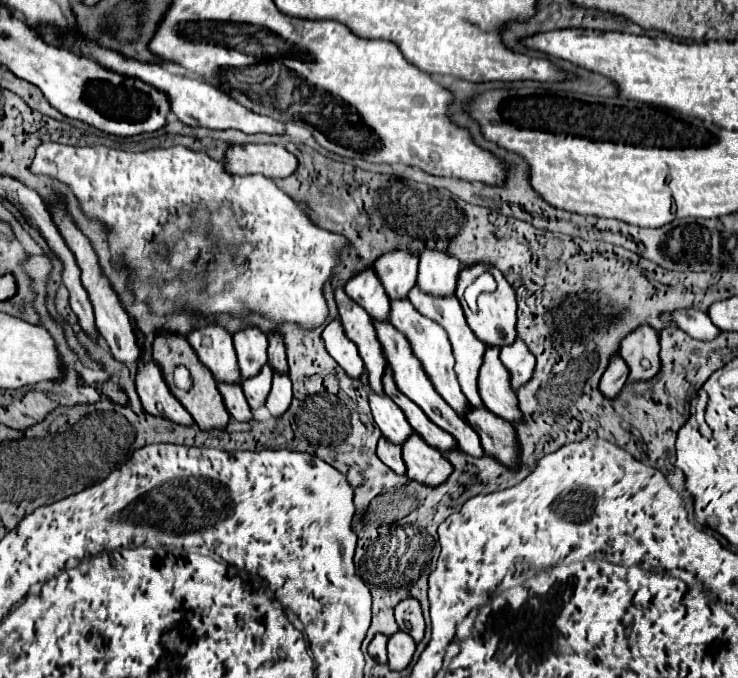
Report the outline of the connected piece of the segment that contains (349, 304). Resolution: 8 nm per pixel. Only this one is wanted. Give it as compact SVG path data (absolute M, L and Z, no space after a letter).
M342 288L336 290L336 304L338 304L344 332L358 346L360 358L366 364L372 392L384 394L382 378L388 368L388 362L384 360L384 354L380 352L380 342L378 342L372 318L364 312L364 308L360 308L352 298L348 298Z

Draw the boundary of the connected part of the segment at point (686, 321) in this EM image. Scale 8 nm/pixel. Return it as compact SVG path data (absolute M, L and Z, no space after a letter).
M698 310L674 312L672 318L688 336L696 340L714 340L722 332L718 326L714 326L714 322L706 312L698 312Z

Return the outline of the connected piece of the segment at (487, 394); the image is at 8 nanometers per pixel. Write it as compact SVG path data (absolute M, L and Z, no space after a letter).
M486 348L484 364L480 368L480 396L484 406L502 420L508 420L510 424L520 424L524 420L516 392L508 384L508 370L500 364L498 348Z

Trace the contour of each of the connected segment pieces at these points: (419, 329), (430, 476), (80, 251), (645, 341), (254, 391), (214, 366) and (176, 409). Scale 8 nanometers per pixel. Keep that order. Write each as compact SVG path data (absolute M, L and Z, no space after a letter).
M396 300L396 302L392 302L392 318L390 318L390 324L408 338L414 356L422 362L422 368L424 368L424 372L428 374L430 382L434 384L436 392L452 406L452 410L454 410L460 418L466 420L466 414L468 414L472 408L470 408L470 404L468 404L466 396L462 394L460 384L458 384L458 380L456 380L454 356L452 356L452 348L450 348L450 342L448 342L448 336L446 336L444 328L440 328L436 322L420 316L420 314L416 312L416 308L412 308L410 300Z
M412 434L402 446L402 458L406 462L406 476L426 486L440 486L454 472L454 466L448 464L448 458L428 446L418 434Z
M50 212L50 214L54 218L54 224L58 224L60 234L64 236L68 248L74 252L76 262L78 262L78 266L82 270L82 284L84 284L84 288L90 294L90 300L92 300L92 306L94 306L94 314L96 314L96 326L98 326L100 336L104 338L104 342L108 344L112 356L118 362L122 362L122 364L138 364L144 358L144 350L142 350L142 346L136 340L136 332L134 332L134 326L132 326L128 314L122 310L122 306L118 302L118 296L110 288L110 282L100 274L98 258L96 258L88 238L76 228L76 224L72 224L72 220L68 220L68 216L56 216L56 212Z
M636 328L620 342L618 352L630 368L630 382L644 382L660 372L660 344L654 328Z
M268 364L252 380L244 380L242 390L244 390L244 396L246 396L252 410L266 404L266 398L270 394L270 386L272 386L272 368Z
M210 324L188 334L188 342L218 384L242 384L232 336L224 328Z
M144 358L144 364L140 364L140 372L136 374L136 390L144 410L152 416L162 416L182 426L194 424L192 416L184 410L184 406L170 394L154 360Z

